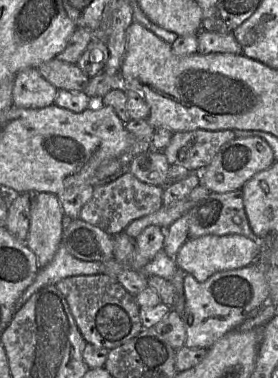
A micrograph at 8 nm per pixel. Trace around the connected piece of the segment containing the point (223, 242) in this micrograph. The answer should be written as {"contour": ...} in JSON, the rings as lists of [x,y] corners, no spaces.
{"contour":[[[204,235],[189,238],[179,249],[175,263],[179,269],[191,274],[198,282],[206,281],[213,274],[247,267],[259,258],[259,240],[247,238],[243,235]]]}

